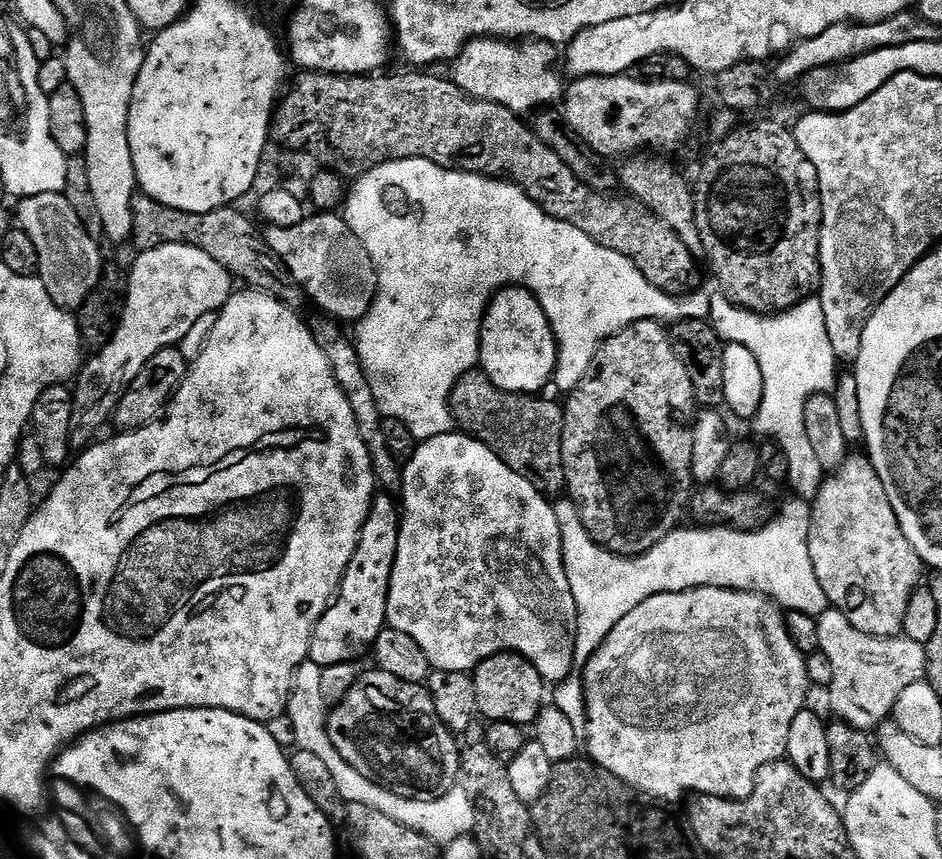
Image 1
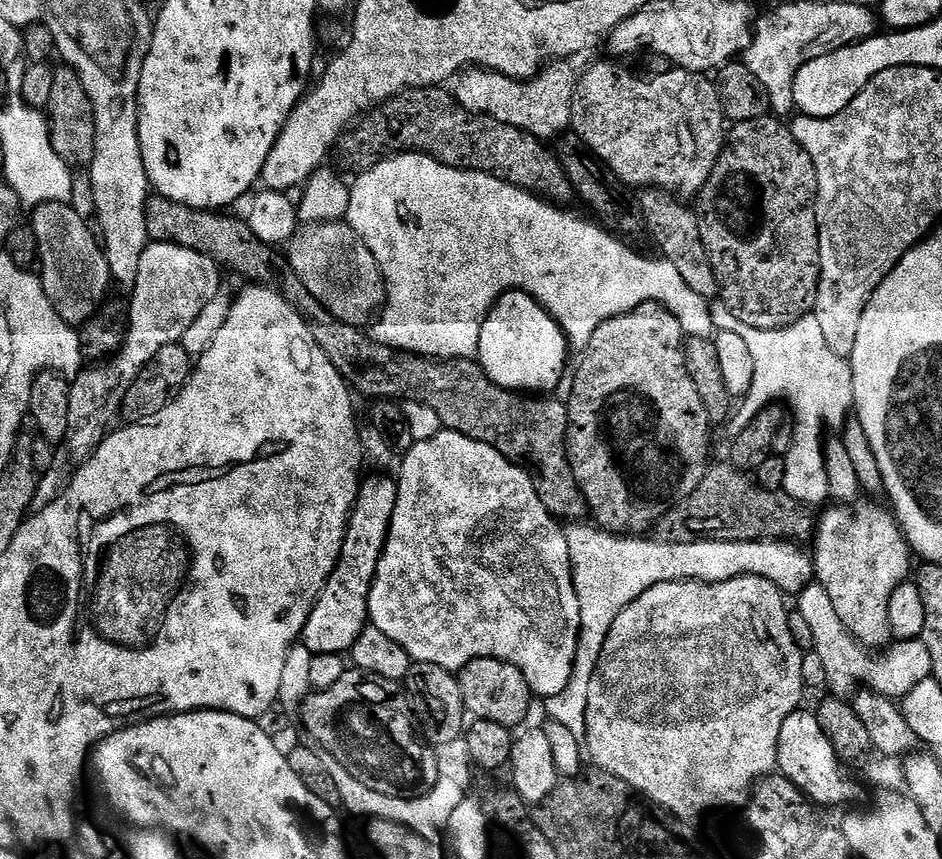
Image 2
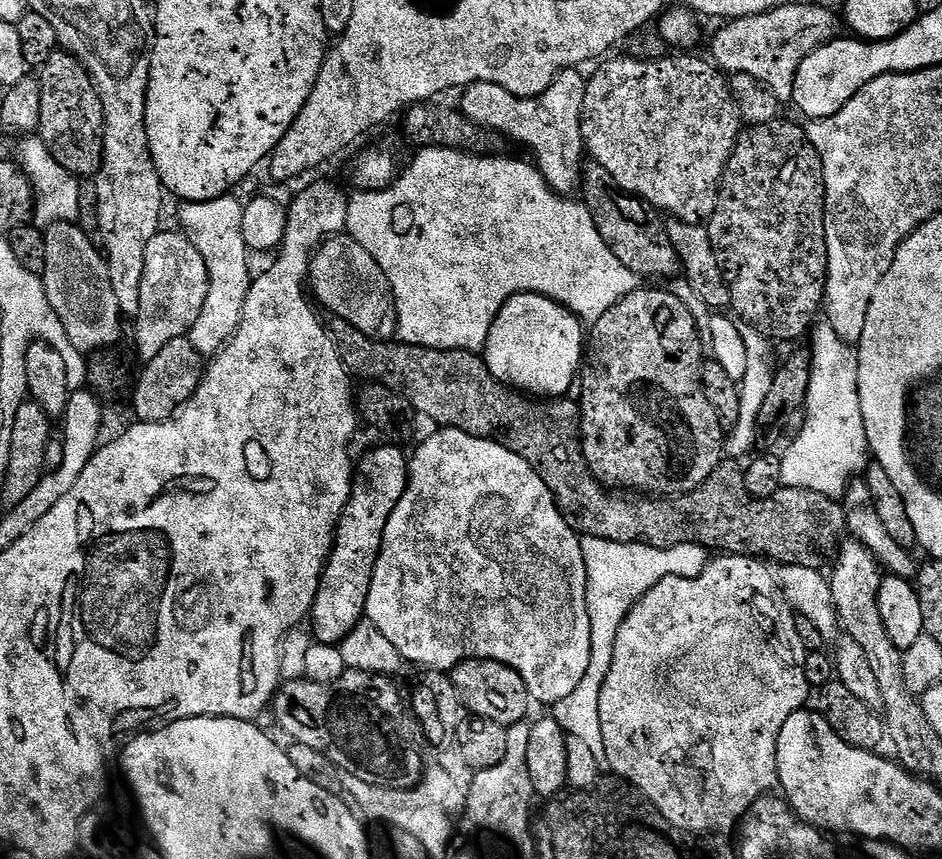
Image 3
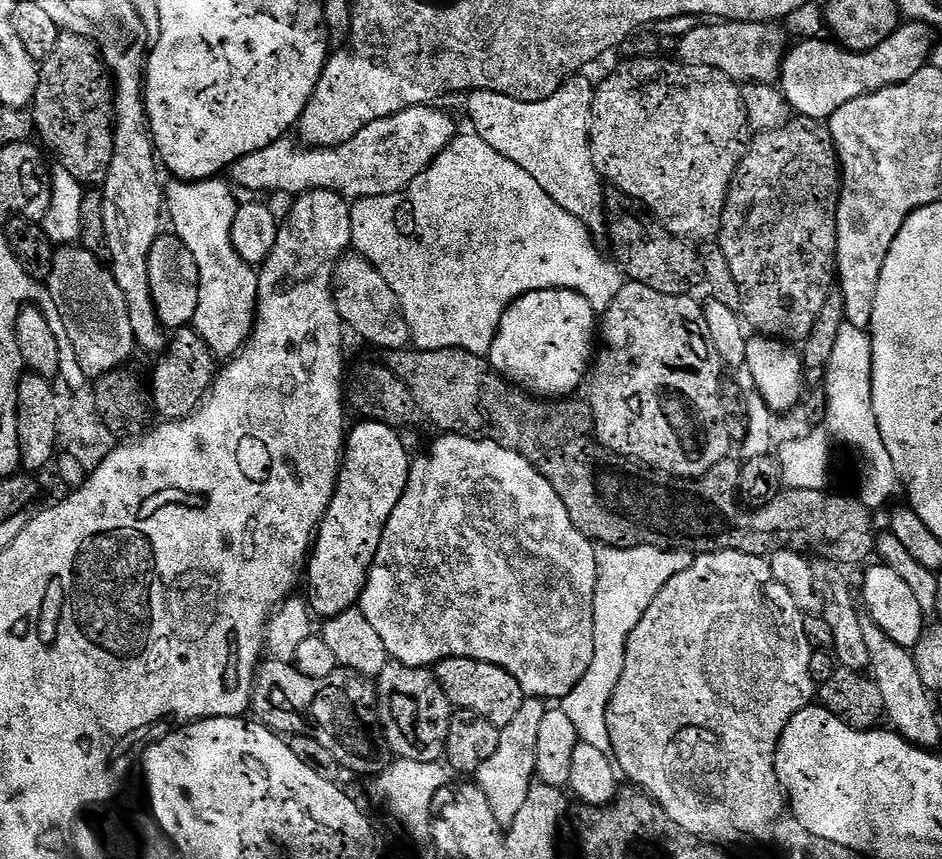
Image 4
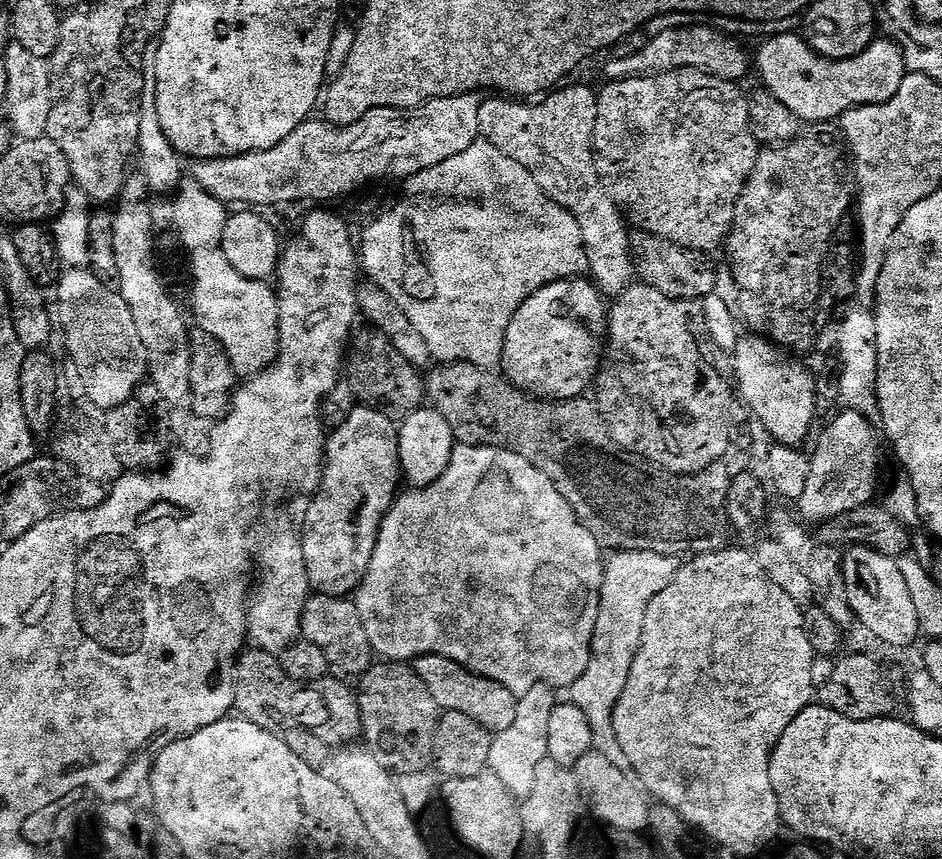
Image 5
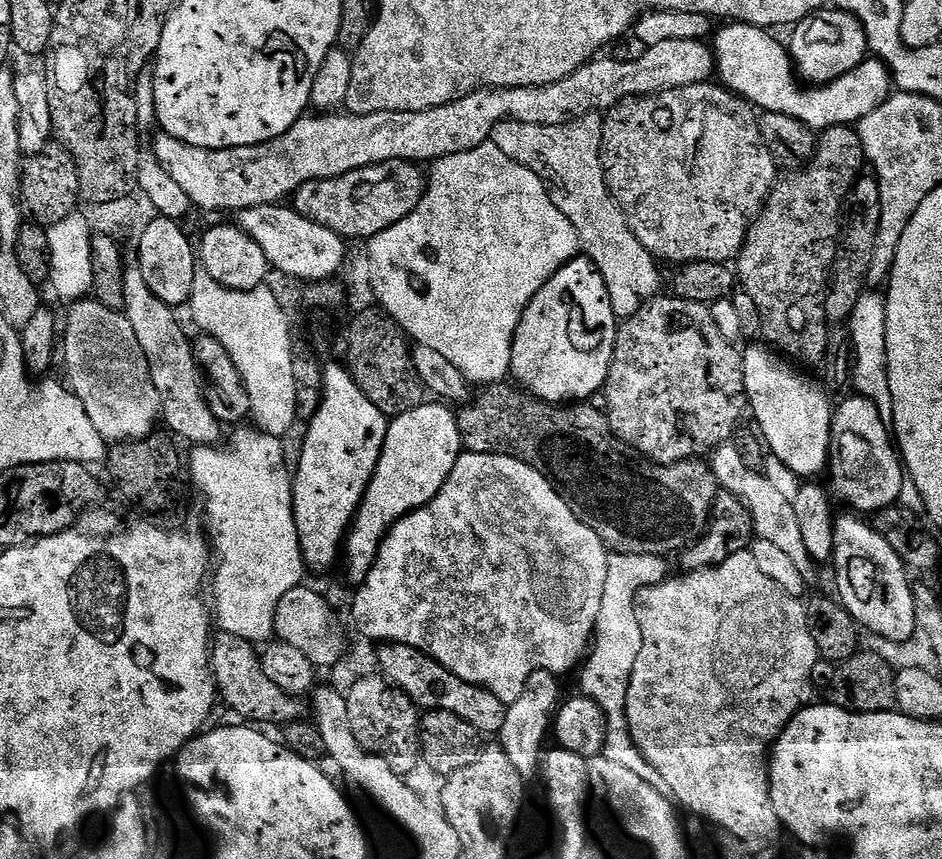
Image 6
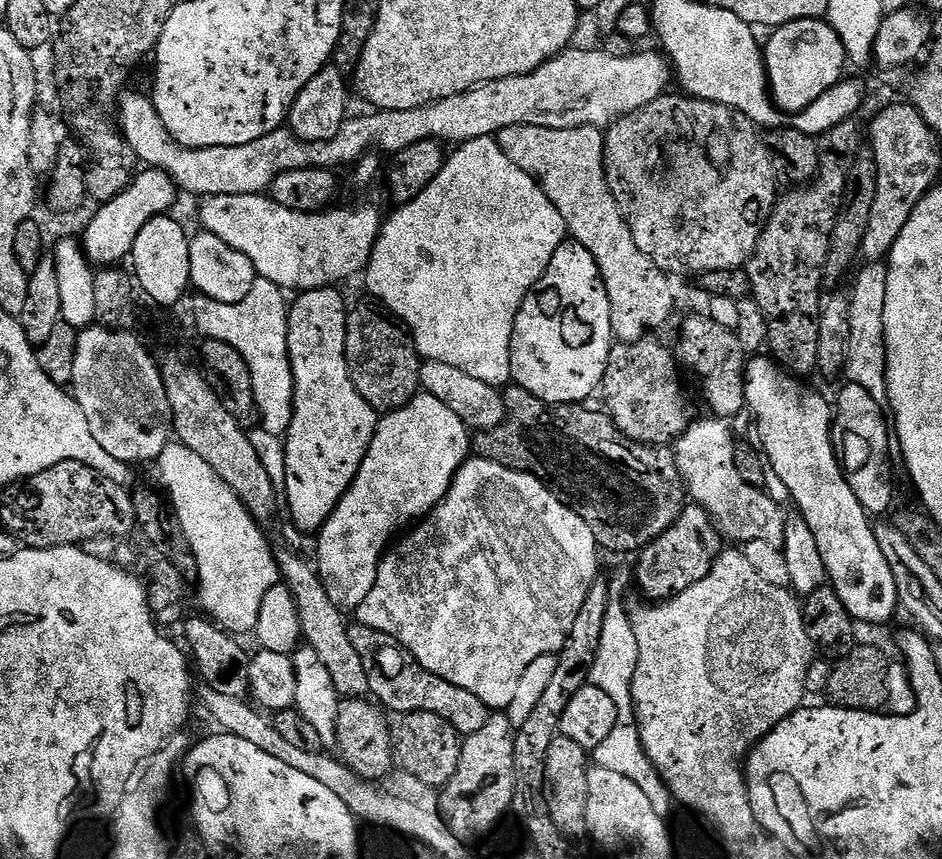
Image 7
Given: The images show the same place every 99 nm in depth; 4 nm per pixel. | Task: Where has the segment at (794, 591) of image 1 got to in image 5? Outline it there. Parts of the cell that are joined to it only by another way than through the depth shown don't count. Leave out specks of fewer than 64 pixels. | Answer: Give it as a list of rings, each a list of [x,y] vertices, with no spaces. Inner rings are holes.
[[[614,552],[604,561],[604,585],[592,639],[592,657],[582,678],[572,684],[570,700],[586,714],[586,722],[590,722],[593,749],[610,758],[623,772],[631,773],[632,766],[618,742],[618,734],[614,734],[614,710],[618,698],[622,698],[622,690],[626,690],[626,678],[630,678],[630,666],[634,666],[642,642],[642,626],[649,616],[650,602],[674,582],[681,566],[681,557],[653,552]]]

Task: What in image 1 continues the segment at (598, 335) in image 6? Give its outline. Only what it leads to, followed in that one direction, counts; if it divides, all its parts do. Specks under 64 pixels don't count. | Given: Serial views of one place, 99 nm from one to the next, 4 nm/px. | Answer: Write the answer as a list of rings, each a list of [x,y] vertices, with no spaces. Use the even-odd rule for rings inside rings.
[[[504,288],[492,298],[480,327],[479,367],[507,392],[540,394],[556,372],[558,349],[550,322],[530,292],[524,288]]]

